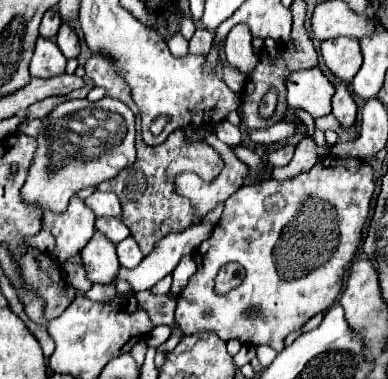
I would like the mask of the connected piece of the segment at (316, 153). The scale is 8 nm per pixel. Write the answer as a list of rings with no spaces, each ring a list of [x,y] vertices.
[[[300,123],[305,130],[305,137],[298,143],[296,147],[296,153],[292,157],[292,161],[286,165],[286,167],[278,167],[278,169],[272,169],[270,177],[276,179],[276,181],[286,181],[286,179],[292,179],[304,171],[310,171],[320,157],[328,155],[330,153],[330,147],[318,147],[314,143],[314,139],[307,134],[307,127],[303,123]]]

